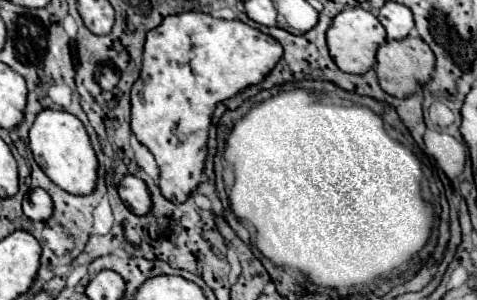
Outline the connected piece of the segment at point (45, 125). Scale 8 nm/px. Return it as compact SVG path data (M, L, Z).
M53 109L41 111L29 131L29 141L37 165L57 187L61 187L71 195L89 195L95 189L99 163L93 145L87 137L87 131L75 115Z

